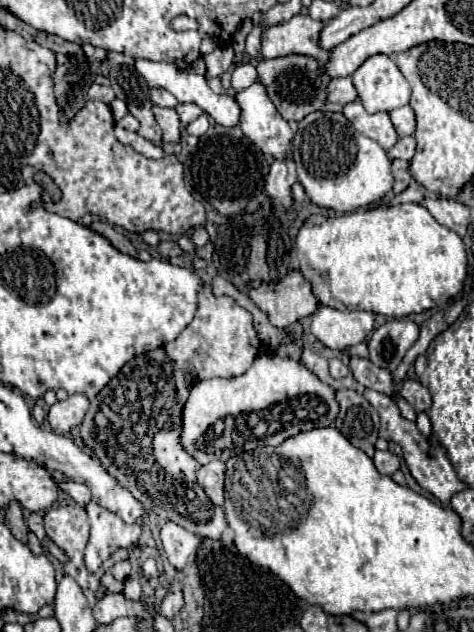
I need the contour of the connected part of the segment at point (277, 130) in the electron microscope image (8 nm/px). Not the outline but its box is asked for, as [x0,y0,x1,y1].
[235,83,293,161]

